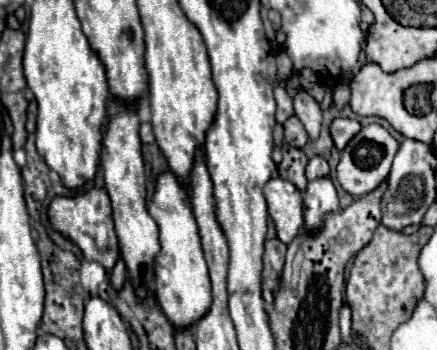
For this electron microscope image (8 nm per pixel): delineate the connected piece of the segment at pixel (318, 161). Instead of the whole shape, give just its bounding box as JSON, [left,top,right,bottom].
[307,154,329,180]

